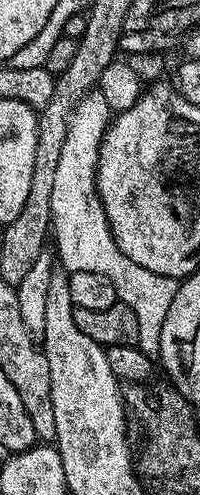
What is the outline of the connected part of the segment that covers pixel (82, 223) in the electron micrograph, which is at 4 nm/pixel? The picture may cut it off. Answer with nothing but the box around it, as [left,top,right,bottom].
[52,110,179,353]

